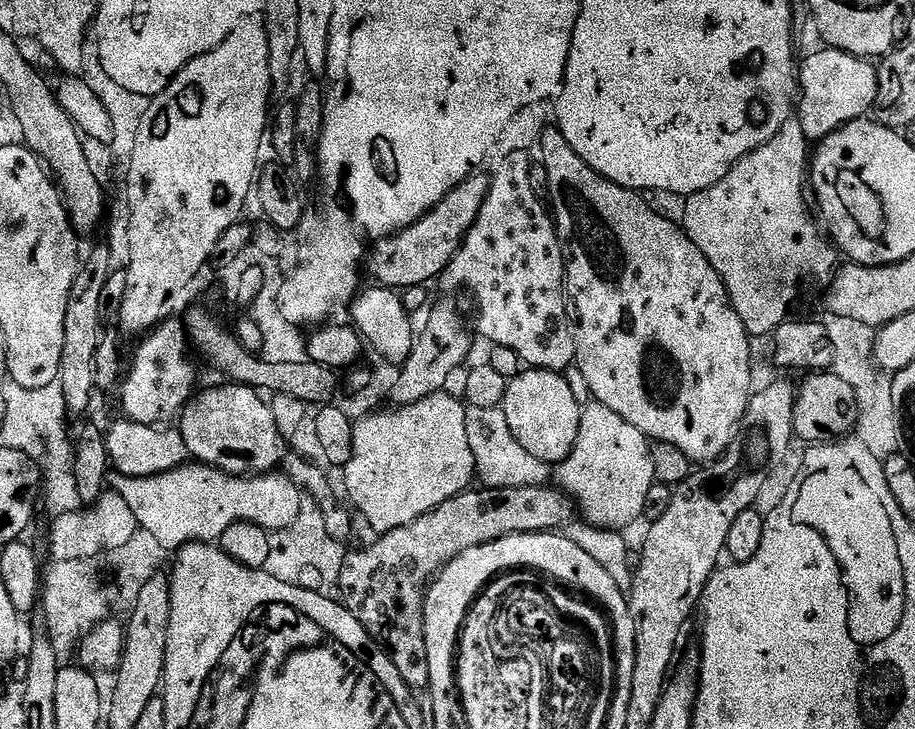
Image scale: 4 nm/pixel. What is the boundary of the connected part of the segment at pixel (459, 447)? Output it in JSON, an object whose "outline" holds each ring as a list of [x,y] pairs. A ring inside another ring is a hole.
{"outline":[[[441,390],[413,404],[392,406],[389,412],[372,412],[369,416],[364,416],[360,421],[355,421],[352,424],[352,456],[342,468],[342,472],[344,472],[344,488],[348,491],[349,498],[356,503],[357,510],[364,515],[365,522],[373,528],[373,533],[383,534],[390,530],[398,530],[398,526],[406,526],[410,522],[417,520],[422,514],[442,506],[442,502],[459,496],[461,492],[469,491],[471,484],[468,483],[474,480],[476,476],[476,463],[474,462],[474,454],[470,450],[470,442],[466,438],[466,420],[464,418],[466,408],[459,399],[457,400],[448,393],[448,390]]]}

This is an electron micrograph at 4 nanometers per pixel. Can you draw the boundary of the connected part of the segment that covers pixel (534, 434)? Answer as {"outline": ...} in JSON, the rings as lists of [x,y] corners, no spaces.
{"outline":[[[528,368],[508,380],[504,395],[504,417],[510,426],[510,434],[541,465],[555,466],[570,454],[578,438],[578,426],[582,404],[576,401],[570,385],[559,372],[547,372],[541,368]]]}

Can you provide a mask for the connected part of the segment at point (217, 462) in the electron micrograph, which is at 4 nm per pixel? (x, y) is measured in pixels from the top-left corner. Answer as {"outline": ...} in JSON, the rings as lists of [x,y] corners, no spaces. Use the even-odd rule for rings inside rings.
{"outline":[[[228,382],[225,385],[225,388],[197,391],[179,413],[178,431],[184,439],[187,455],[227,476],[247,478],[279,469],[286,440],[275,424],[269,401],[246,384]]]}

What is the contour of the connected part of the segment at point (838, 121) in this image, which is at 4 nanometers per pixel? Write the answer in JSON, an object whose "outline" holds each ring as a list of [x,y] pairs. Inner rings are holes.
{"outline":[[[821,49],[801,59],[798,66],[796,119],[810,142],[819,142],[850,121],[861,119],[876,100],[876,68],[873,63],[848,52]]]}

